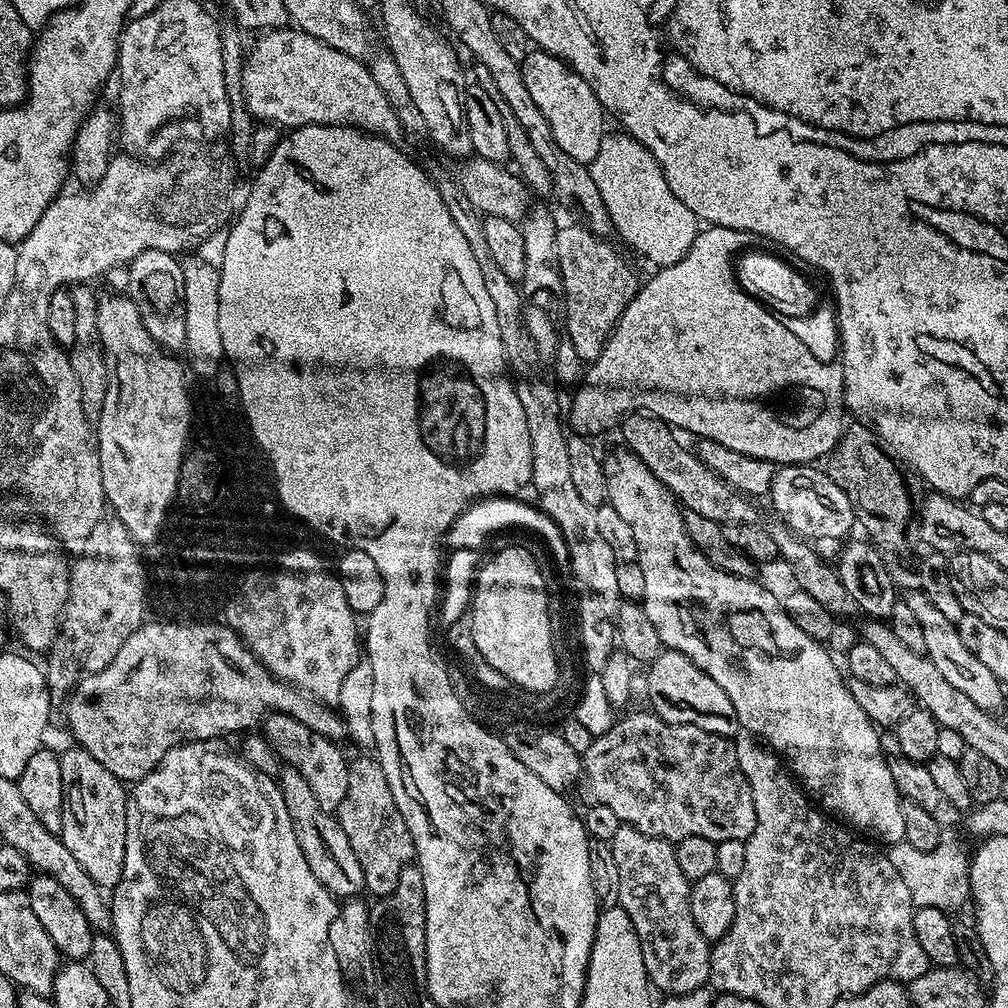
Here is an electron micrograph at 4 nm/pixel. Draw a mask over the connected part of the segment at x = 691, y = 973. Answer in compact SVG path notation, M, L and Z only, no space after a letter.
M622 826L610 847L618 866L618 906L630 914L634 934L638 934L649 985L664 996L701 991L710 974L710 942L702 938L702 930L690 914L690 881L674 858L673 845Z

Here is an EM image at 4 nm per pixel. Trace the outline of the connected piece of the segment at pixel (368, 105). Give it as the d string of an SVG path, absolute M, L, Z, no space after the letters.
M288 26L265 31L261 36L240 76L244 83L242 99L257 121L284 130L307 124L340 124L399 141L402 129L398 114L363 59L342 54L342 50L334 50L334 46Z

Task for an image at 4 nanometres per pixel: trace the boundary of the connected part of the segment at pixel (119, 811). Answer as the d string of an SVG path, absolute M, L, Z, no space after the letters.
M74 746L59 753L59 757L64 783L64 821L58 833L60 841L101 890L115 889L126 862L129 793L122 781L110 774L110 770L106 770L106 766L86 749Z

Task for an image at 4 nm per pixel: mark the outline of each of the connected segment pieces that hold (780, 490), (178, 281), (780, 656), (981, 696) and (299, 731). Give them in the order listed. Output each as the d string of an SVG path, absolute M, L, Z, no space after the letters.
M785 464L779 469L772 485L770 501L776 507L781 521L801 537L815 542L818 538L834 538L843 541L848 531L858 520L858 513L852 507L850 498L828 477L827 471L812 464Z
M146 250L127 265L128 288L146 330L159 342L161 348L176 354L184 348L184 270L181 261L171 252Z
M627 450L616 452L609 460L607 457L603 461L603 466L606 474L606 490L608 491L606 502L610 506L614 506L614 510L618 510L618 515L627 522L634 534L636 560L642 566L646 577L646 598L642 603L647 616L650 617L650 622L654 622L654 630L658 630L658 638L662 638L664 647L673 648L674 651L683 654L687 660L694 662L694 666L698 666L698 670L710 674L710 678L714 678L714 682L718 682L718 686L722 686L722 690L726 690L730 702L734 702L734 714L738 714L741 729L745 733L759 738L771 751L775 752L777 757L790 769L791 775L802 785L803 791L813 797L816 795L820 799L821 805L819 804L819 807L825 813L831 814L833 817L841 816L841 818L836 817L841 821L849 820L849 822L844 822L851 825L853 829L865 828L869 832L869 834L867 833L869 837L877 836L877 838L872 838L877 841L885 840L885 845L891 846L901 843L904 838L904 819L900 805L902 797L896 789L894 778L890 774L886 750L880 744L881 733L878 731L877 725L873 724L871 718L866 714L866 710L862 710L862 706L858 706L858 702L854 702L851 687L846 683L846 680L844 684L845 673L842 668L842 673L840 673L840 668L835 664L834 661L836 660L832 652L821 641L810 638L810 634L802 634L802 630L798 630L798 626L794 626L794 622L790 622L790 618L784 613L784 606L779 595L775 596L770 589L763 588L760 582L756 580L738 578L734 574L726 574L722 570L718 570L696 549L696 544L690 538L684 525L684 512L675 494L660 482L634 453Z
M913 590L906 596L906 603L918 617L918 626L922 626L922 634L926 634L926 655L932 659L934 666L938 666L938 671L958 690L962 690L962 694L966 694L966 698L970 698L974 706L982 706L982 710L993 714L999 713L999 708L1004 704L1005 685L998 678L994 678L994 673L979 658L970 654L956 625L950 622L950 618L946 618L946 614L939 612L938 606L934 606L934 602L930 602L924 592Z
M270 712L263 717L262 735L287 767L298 770L298 774L306 778L307 785L314 792L314 798L318 798L318 806L322 806L322 810L335 813L342 798L346 798L346 782L348 781L349 761L344 760L343 754L340 753L341 745L310 730L310 726L302 726L298 718L290 718L281 712Z

